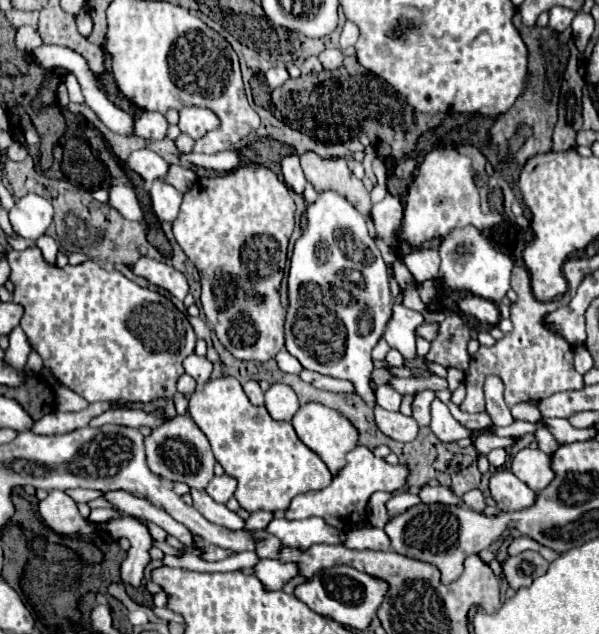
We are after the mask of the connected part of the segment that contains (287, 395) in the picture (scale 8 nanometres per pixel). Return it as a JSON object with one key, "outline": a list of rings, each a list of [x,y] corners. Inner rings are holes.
{"outline":[[[272,384],[266,392],[266,410],[274,420],[290,422],[298,412],[298,398],[286,384]]]}

